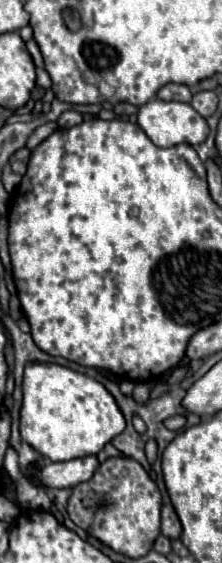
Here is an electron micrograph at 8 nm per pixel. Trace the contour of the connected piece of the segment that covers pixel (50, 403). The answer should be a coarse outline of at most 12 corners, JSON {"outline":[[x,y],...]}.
{"outline":[[61,364],[25,366],[21,436],[95,456],[125,428],[113,394]]}

